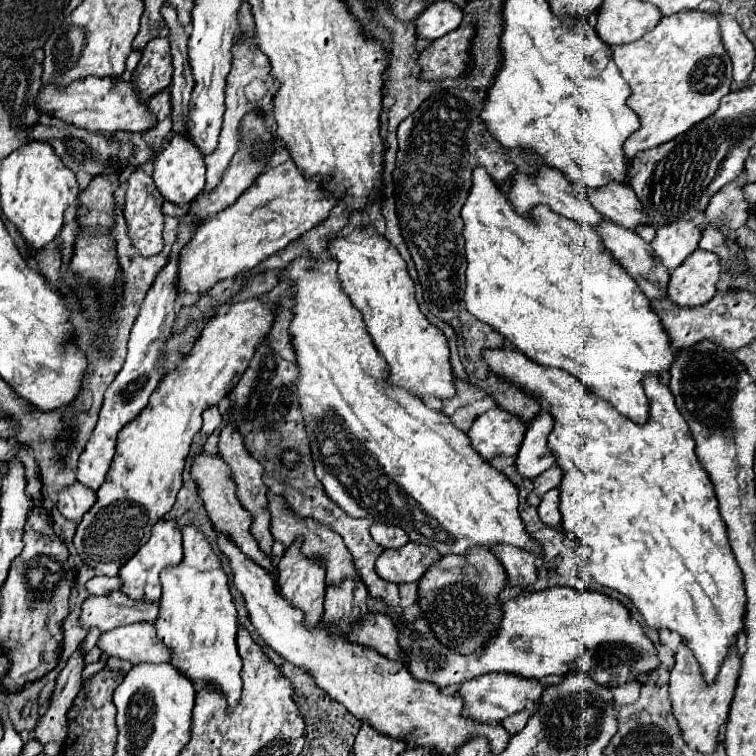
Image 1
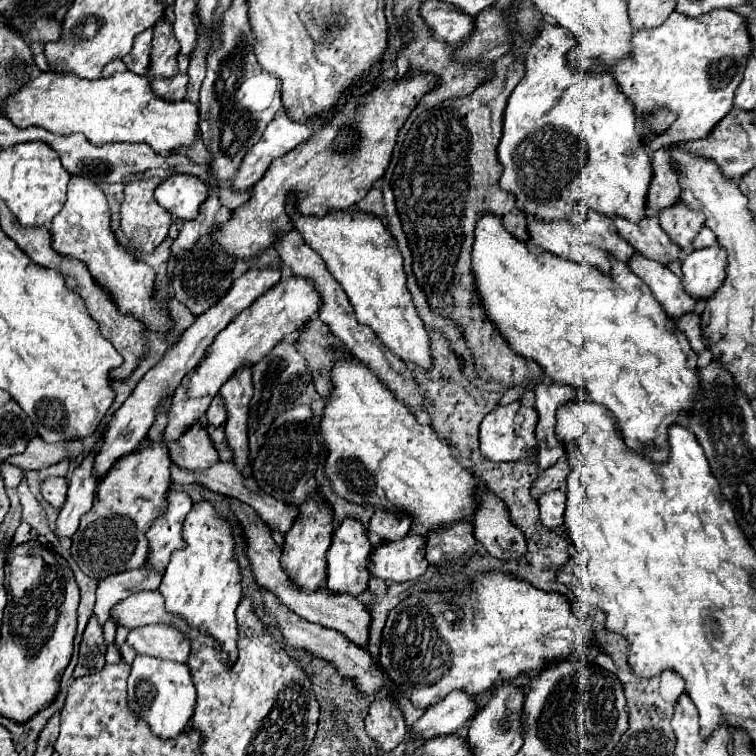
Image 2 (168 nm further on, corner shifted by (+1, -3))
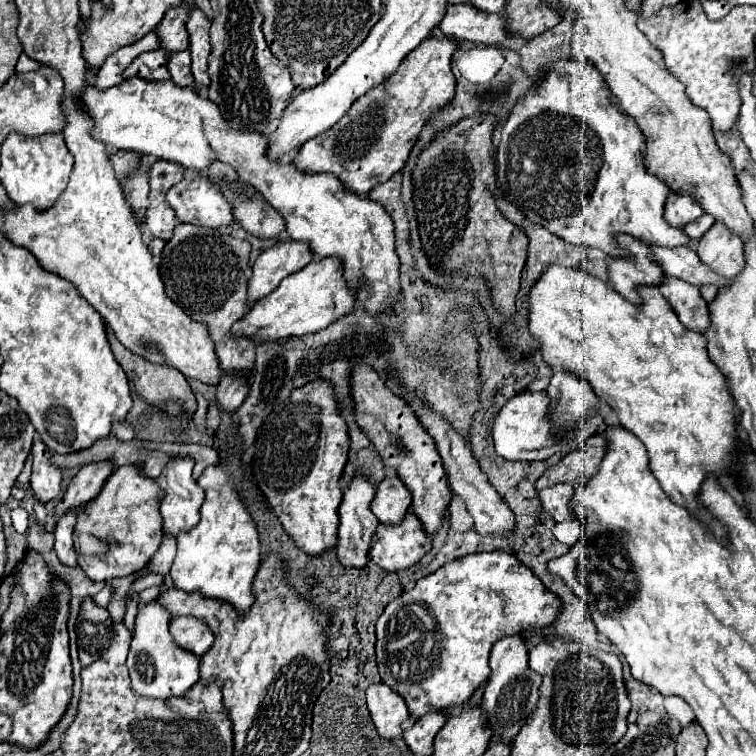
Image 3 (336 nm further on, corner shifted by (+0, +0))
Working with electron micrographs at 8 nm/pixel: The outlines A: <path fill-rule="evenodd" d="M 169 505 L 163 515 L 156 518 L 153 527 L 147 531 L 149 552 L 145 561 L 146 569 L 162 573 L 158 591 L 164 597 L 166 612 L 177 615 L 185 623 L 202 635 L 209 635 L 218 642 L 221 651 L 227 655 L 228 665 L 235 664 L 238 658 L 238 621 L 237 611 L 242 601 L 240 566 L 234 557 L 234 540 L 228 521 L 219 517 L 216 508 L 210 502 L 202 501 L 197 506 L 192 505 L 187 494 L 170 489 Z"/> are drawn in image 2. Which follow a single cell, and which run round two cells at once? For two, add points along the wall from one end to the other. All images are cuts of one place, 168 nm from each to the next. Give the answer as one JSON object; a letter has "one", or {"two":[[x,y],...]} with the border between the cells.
{"A":{"two":[[193,506],[186,514],[181,527],[184,546],[169,557],[163,573]]}}

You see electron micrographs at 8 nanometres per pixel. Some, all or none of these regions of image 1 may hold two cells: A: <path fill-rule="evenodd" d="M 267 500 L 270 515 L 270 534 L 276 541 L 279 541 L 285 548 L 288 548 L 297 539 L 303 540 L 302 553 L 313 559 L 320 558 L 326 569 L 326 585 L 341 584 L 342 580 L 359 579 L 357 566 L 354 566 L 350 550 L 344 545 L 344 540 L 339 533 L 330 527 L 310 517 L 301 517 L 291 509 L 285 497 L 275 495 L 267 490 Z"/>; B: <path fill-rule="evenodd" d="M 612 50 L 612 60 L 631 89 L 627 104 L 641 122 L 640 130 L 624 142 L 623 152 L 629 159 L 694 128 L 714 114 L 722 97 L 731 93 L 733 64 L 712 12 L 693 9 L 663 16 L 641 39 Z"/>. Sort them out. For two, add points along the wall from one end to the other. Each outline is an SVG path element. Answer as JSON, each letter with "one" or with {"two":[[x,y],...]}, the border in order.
{"A":"one","B":"one"}

